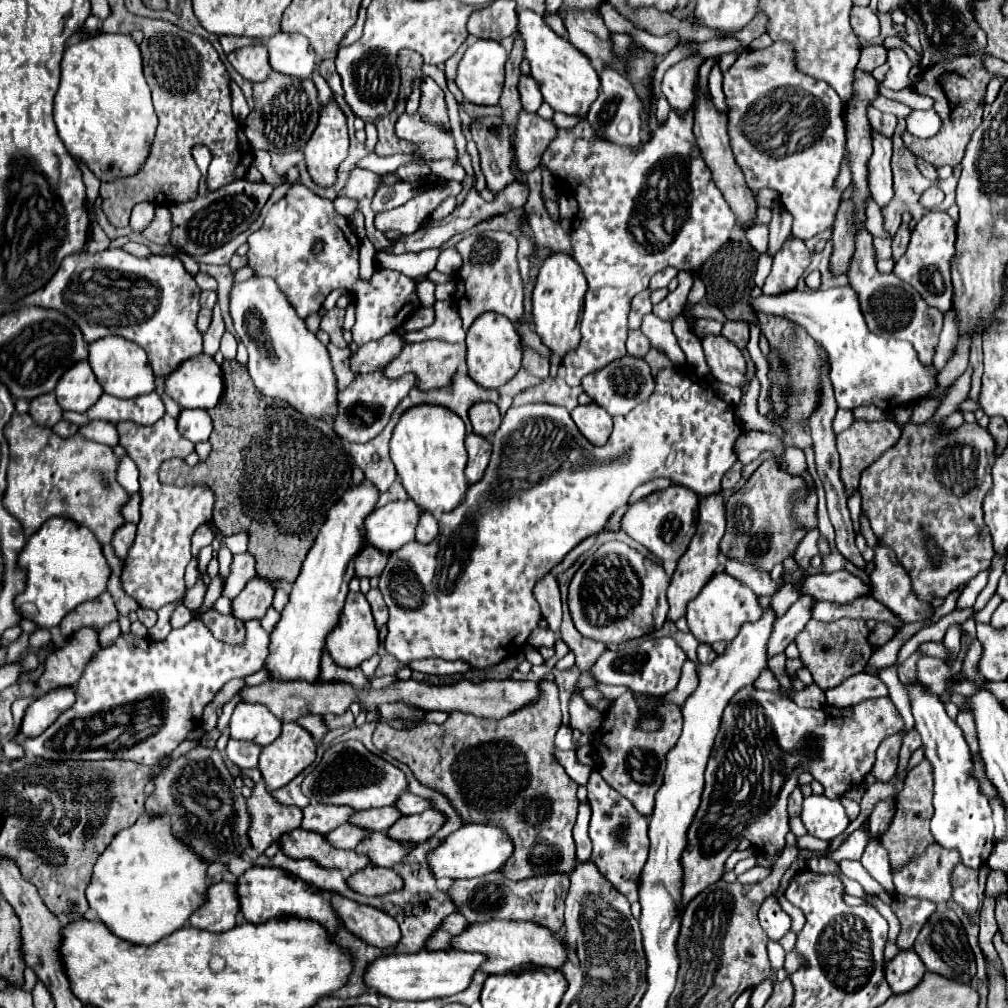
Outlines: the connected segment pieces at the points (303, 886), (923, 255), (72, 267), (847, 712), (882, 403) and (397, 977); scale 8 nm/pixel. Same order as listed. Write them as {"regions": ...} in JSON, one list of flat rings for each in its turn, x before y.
{"regions":[[[251,866,249,870,245,870,237,878,237,896,239,896,241,914,251,924,259,924,275,916,299,916,299,918,317,920,325,924,329,932,333,932,337,924,341,924,331,904,325,898,321,898,313,886,309,886,301,878,295,878,291,872,275,866]],[[929,210,913,228,907,252,895,264,893,274,903,282,911,284,929,306,947,312,953,306,953,282,951,282,953,258,955,258,955,222,947,216,947,212]],[[107,248,107,250,97,252,97,254,79,252,79,254,67,256,67,258,61,262,59,270,53,274,53,278,51,278,43,288,39,288,39,290,35,290,33,294,27,294,27,296,15,300,15,302,11,304,11,308,5,310,3,314,17,312,17,310,21,310,21,308,29,308,29,306,37,306,37,308,45,308,45,310,57,310,57,312,65,314,65,316,81,330,81,334,83,334,83,338,85,338,87,344,91,344,91,342,95,342,95,340,99,340,99,338,105,338,105,336,123,336,123,338,127,338,127,340,139,344,139,346,147,352,147,358,149,358,149,364,151,364,151,368,153,368,153,372,155,372,155,376,161,378,161,376,169,374,171,370,175,370,181,362,185,362,185,360,189,360,189,358,193,358,193,356,199,356,199,354,203,352,203,334,201,334,199,328,197,328,197,314,199,314,199,310,201,310,201,306,199,306,199,294,201,294,201,288,197,286,195,278,183,268,183,262,181,262,177,256,169,256,169,254,155,256,155,254,153,254,151,258,143,258,143,260,141,260,141,258,135,258,133,254,129,254,129,252,125,252,125,250,121,250,121,248]],[[743,686,727,704,717,742,711,750,705,770,705,790,701,806,687,832,687,848,683,852,683,904,693,900,701,890,711,886,723,876,725,862,737,848,741,838,749,838,759,852,775,852,785,846,785,834,789,832,787,796,795,790,801,772,809,772,823,784,825,794,831,798,843,796,849,788,863,782,875,762,877,746,897,734,903,728,903,718,889,698,863,700,849,708,827,706,825,710,799,708,785,696,757,690,755,686]],[[849,286,827,290,799,291,761,296,751,300,755,312,771,312,789,318,803,326,809,336,819,342,829,356,831,383,839,408,857,408,873,404,885,412,903,404,915,404,937,388,937,370,933,364,923,364,915,348,903,340,885,340,867,330,857,295]],[[419,950,415,954,391,954,377,958,367,974,365,982,369,988,375,988,379,994,389,996,393,1000,429,1000,429,998,447,998,467,990,473,982,475,972,479,972,481,964,487,960,485,954,479,952,463,952,463,950]]]}

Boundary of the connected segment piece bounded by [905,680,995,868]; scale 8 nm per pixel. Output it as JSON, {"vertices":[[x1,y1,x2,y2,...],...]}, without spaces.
{"vertices":[[913,680,905,684,911,712,915,718,915,728,923,738,925,758,933,768,935,780,935,796,933,806,935,814,931,820,933,838,945,846,953,848,961,854,961,862,971,868,979,868,987,862,989,854,995,848,993,838,993,812,985,798,979,794,977,782,969,776,971,772,971,750,963,738,961,728,951,720,945,712,945,706,937,694,931,694,921,682]]}

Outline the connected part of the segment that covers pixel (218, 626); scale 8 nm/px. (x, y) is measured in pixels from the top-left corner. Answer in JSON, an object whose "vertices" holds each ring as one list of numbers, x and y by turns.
{"vertices":[[193,610,193,618,203,620,217,640,223,640,227,644,243,642,243,622,239,622,233,616,223,616,217,610,207,610,207,612]]}

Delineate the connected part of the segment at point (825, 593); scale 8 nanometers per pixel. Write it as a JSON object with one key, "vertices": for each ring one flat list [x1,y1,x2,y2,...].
{"vertices":[[847,570,831,572,831,574,811,574,803,582,801,594,815,594,819,600,847,604,855,598,871,594,871,584,865,584,861,578,853,576]]}

